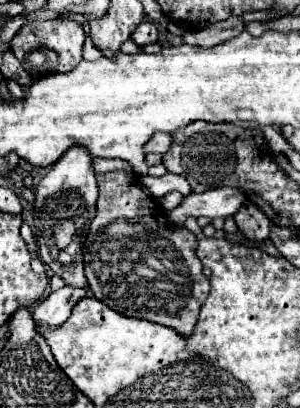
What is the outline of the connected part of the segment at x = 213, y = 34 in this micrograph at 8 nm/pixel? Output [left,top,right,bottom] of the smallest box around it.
[182,16,246,46]

